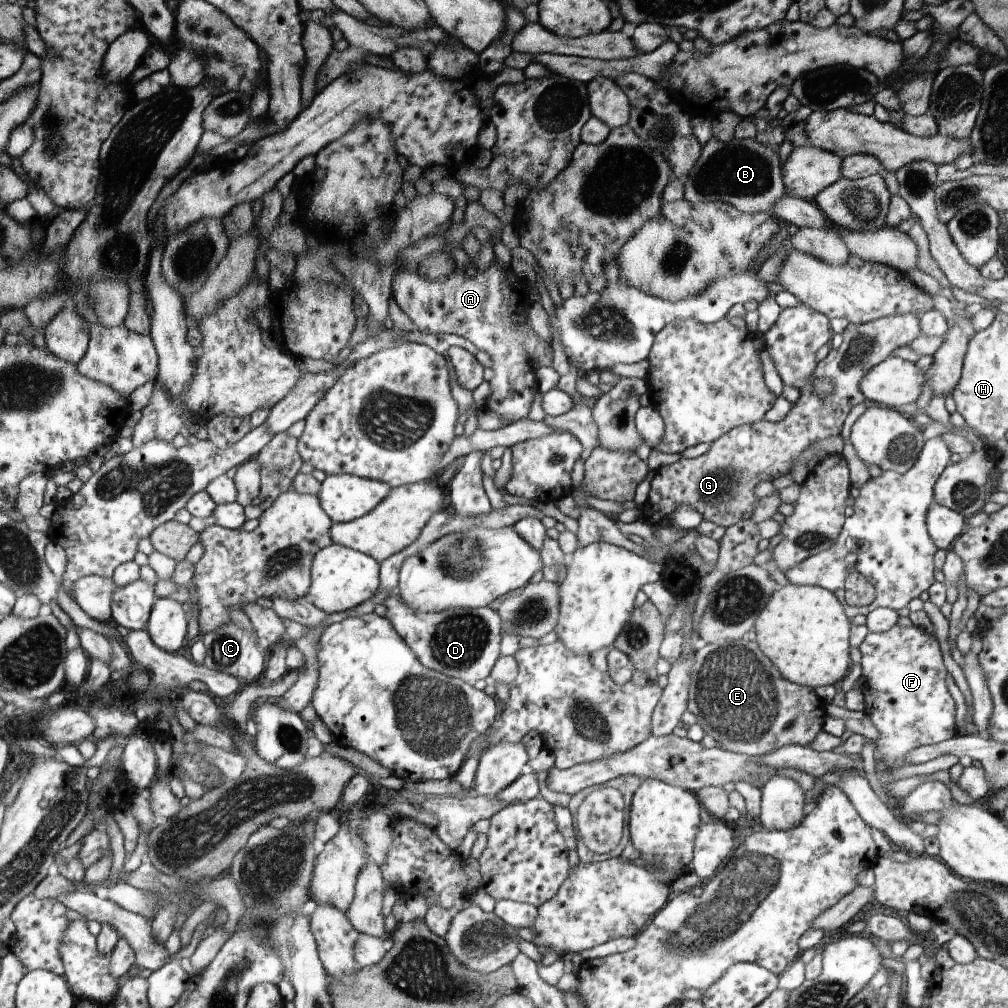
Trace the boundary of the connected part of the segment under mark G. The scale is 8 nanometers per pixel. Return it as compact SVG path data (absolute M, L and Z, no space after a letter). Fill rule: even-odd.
M905 314L879 318L860 326L849 324L842 333L841 345L834 350L830 349L828 355L818 361L814 370L814 380L832 380L834 390L828 396L812 397L811 384L806 384L799 388L800 398L782 421L771 423L762 420L733 428L711 443L705 455L695 459L682 457L673 464L659 468L650 478L649 498L641 509L643 517L652 520L660 515L662 526L678 531L680 528L676 528L672 524L674 520L670 519L677 506L691 506L704 520L725 528L742 519L750 519L758 504L758 498L754 495L755 484L761 480L773 481L788 475L792 464L812 442L841 436L842 424L850 410L865 400L860 390L862 378L874 366L890 357L896 348L909 346L921 335L919 317L920 314Z

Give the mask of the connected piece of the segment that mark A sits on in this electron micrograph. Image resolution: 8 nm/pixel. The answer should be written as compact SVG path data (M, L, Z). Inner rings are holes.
M492 262L485 272L468 274L456 271L442 282L426 280L416 272L403 268L392 275L392 297L417 330L426 335L451 333L463 336L475 344L478 350L484 350L490 356L494 376L489 381L490 396L486 399L486 410L496 412L500 418L508 420L508 425L527 418L530 405L540 391L526 356L526 320L518 318L518 314L510 310L514 300L510 296L510 284L514 280L512 274Z

